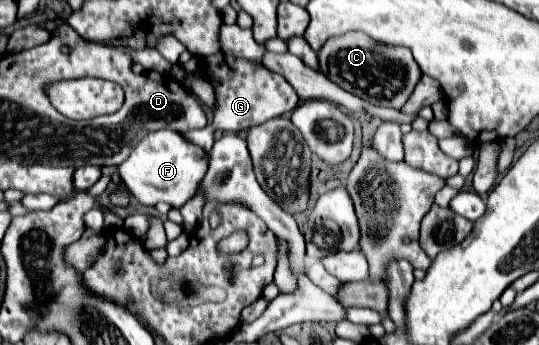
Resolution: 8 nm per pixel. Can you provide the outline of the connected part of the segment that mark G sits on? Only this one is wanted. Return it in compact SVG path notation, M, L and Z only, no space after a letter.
M214 53L202 59L202 65L208 71L207 77L212 81L216 93L216 103L212 107L214 113L214 127L222 131L242 131L254 125L260 125L272 117L290 113L298 103L300 97L294 93L292 85L278 73L270 73L262 65L250 65L250 61L240 61L240 57Z

